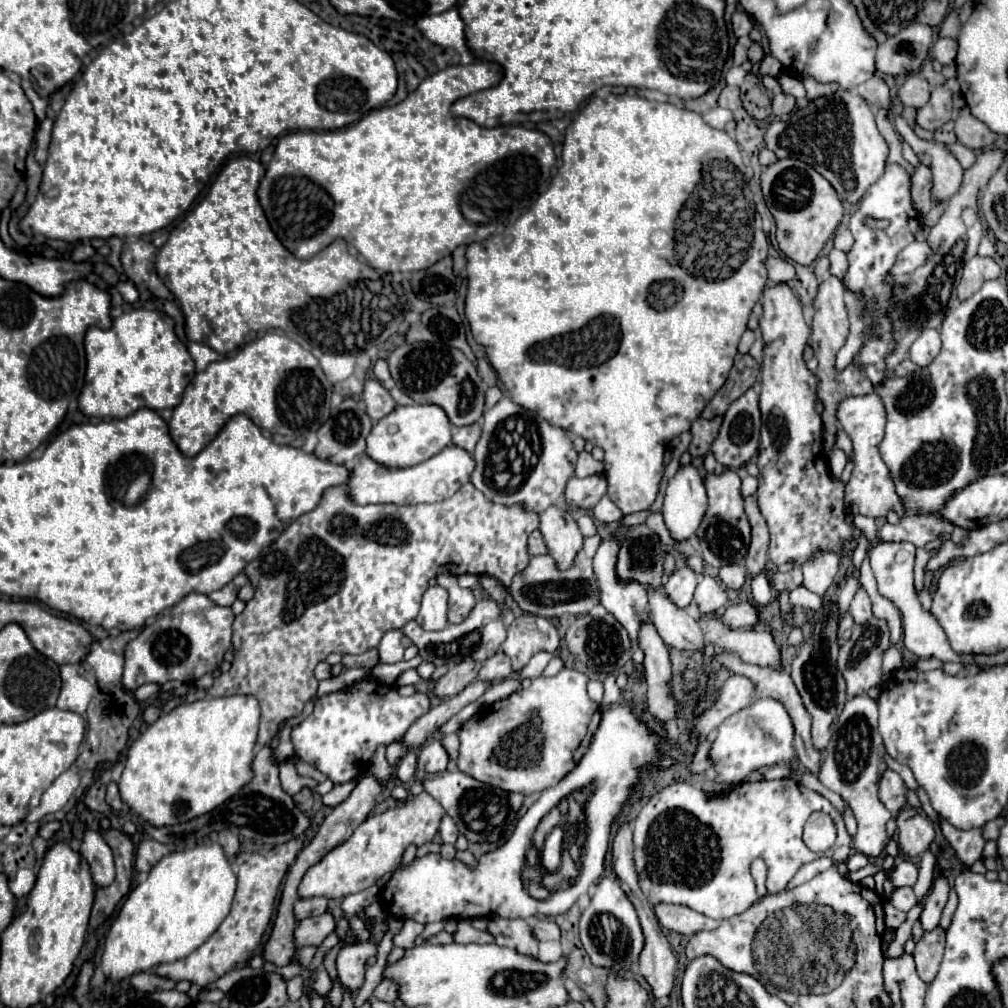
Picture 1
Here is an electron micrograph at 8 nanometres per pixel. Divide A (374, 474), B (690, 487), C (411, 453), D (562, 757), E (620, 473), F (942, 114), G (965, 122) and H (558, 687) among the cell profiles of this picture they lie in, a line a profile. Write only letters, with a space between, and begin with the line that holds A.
A
B
C
D H
E
F
G

